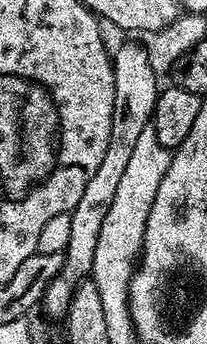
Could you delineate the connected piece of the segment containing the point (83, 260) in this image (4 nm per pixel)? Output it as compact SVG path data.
M128 40L125 41L122 48L118 48L118 52L112 58L112 75L114 76L114 116L110 120L110 140L106 144L106 156L102 156L102 164L98 164L98 172L94 172L94 176L90 176L90 184L86 184L86 188L82 191L82 197L78 199L78 204L70 214L70 244L66 244L64 249L64 263L58 276L54 276L54 280L50 280L42 299L42 310L56 320L63 319L67 314L77 284L85 281L91 275L94 252L98 249L98 232L102 232L102 223L106 221L106 212L110 212L110 200L114 200L114 192L118 189L118 184L122 181L126 168L130 165L130 156L138 144L138 136L142 136L142 131L152 124L154 108L160 95L158 85L156 86L158 75L154 72L154 68L150 68L150 56L141 43L139 46L138 43Z

